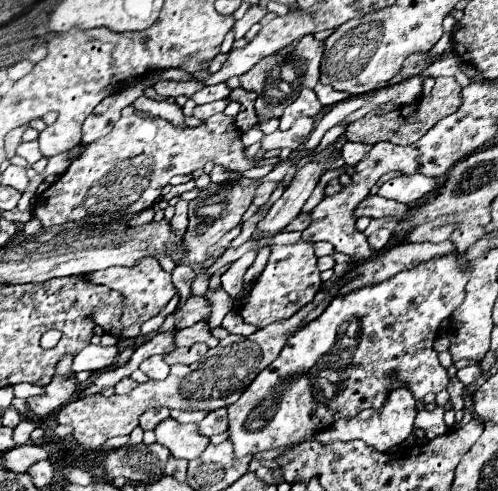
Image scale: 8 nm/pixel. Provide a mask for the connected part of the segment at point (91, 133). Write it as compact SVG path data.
M142 82L103 99L83 123L83 143L91 143L95 139L107 135L111 131L113 123L119 119L121 109L125 105L131 105L135 99L144 94L144 90L145 83Z

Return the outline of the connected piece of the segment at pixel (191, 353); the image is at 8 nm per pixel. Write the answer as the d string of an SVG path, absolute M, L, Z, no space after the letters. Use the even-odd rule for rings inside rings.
M195 343L195 345L191 345L191 347L177 347L175 351L171 351L171 353L165 355L165 361L167 361L169 365L175 365L175 363L185 363L185 365L189 365L189 363L199 361L207 351L209 351L209 347L207 347L205 343Z

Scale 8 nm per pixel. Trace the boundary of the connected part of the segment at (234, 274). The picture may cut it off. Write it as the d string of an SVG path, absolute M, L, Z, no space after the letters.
M257 251L245 253L245 255L239 257L237 261L233 261L231 267L221 275L223 289L225 289L231 297L235 297L235 295L239 293L239 289L241 289L241 285L243 285L243 273L245 273L245 269L255 261L255 257L257 257Z

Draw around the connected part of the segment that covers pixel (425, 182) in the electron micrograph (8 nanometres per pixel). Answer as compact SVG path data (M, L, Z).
M395 177L385 181L379 187L379 195L385 199L395 199L399 203L415 203L435 191L441 185L439 179L429 179L429 177Z

